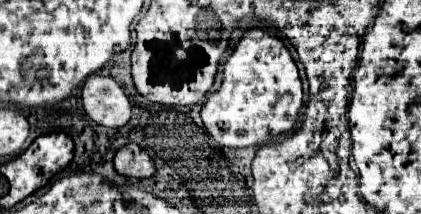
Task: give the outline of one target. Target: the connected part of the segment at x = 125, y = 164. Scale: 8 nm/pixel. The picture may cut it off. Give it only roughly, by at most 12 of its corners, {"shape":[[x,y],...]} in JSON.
{"shape":[[137,143],[115,153],[117,173],[133,179],[153,177],[155,163]]}

